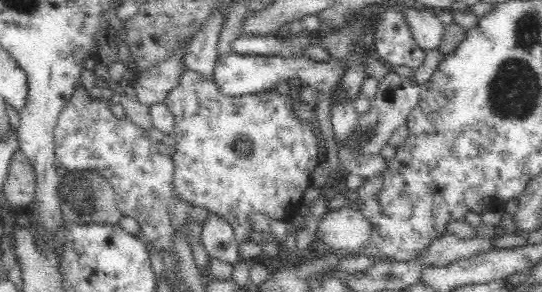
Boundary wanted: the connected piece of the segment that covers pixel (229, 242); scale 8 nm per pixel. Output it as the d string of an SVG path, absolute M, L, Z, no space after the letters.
M211 213L202 226L202 244L211 258L222 263L236 264L240 253L239 242L232 225L221 216Z

